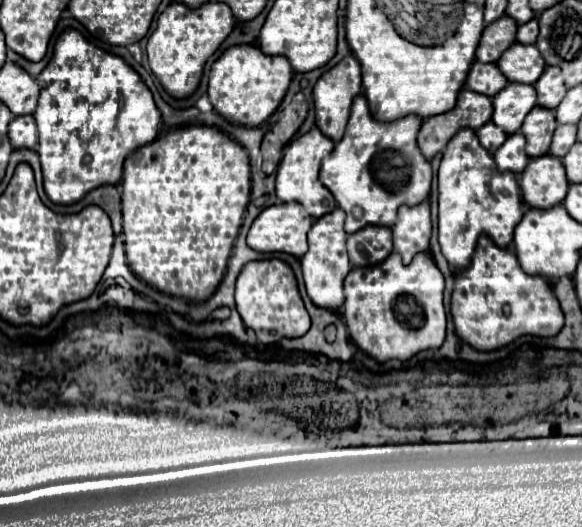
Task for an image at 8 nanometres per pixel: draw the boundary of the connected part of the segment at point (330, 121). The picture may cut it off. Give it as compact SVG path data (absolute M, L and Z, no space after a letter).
M348 54L344 56L334 68L330 68L328 72L324 72L316 86L314 86L314 108L316 108L316 126L334 142L340 142L340 138L344 136L346 124L348 124L348 116L350 116L350 104L352 100L360 94L362 90L362 82L360 82L360 62Z

